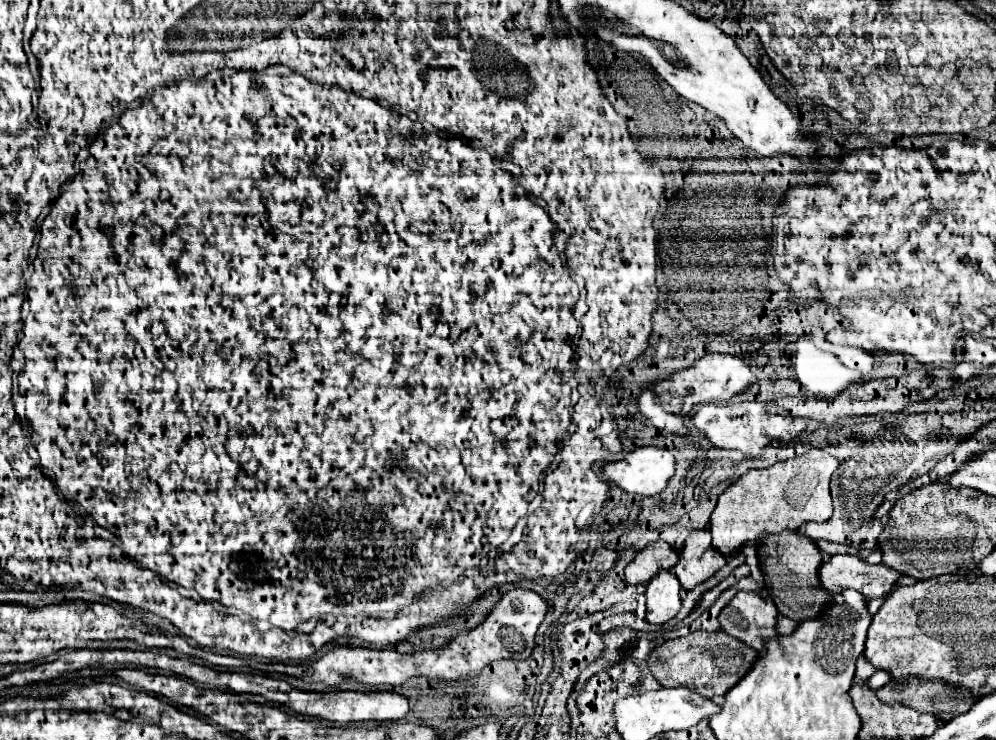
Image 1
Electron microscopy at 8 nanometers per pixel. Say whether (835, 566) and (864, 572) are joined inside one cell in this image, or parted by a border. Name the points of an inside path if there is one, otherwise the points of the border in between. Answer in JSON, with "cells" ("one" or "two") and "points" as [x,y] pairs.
{"cells":"one","points":[[850,566]]}

